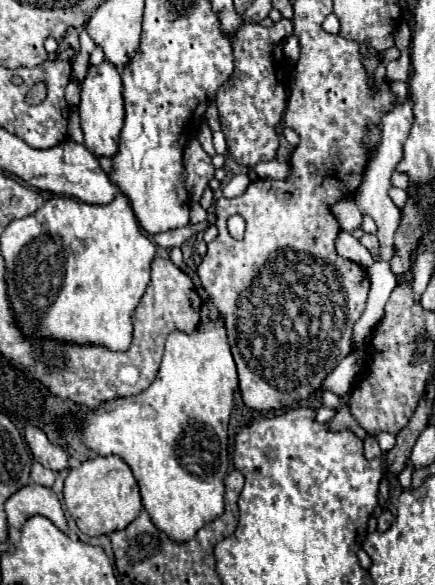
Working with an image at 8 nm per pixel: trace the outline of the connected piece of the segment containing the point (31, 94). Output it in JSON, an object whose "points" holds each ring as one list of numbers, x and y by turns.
{"points":[[36,84,27,94,26,102,29,104,38,104,40,100,44,100,47,94,47,89,44,84]]}

